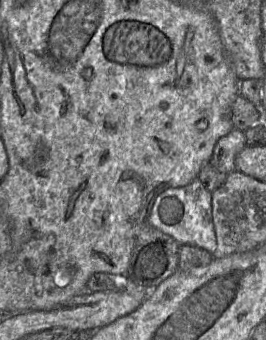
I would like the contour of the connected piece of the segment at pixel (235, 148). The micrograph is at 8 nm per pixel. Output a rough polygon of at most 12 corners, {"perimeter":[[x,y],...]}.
{"perimeter":[[233,128],[217,141],[210,163],[220,172],[236,170],[244,131]]}

